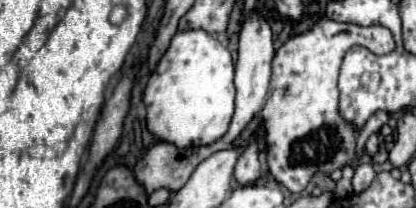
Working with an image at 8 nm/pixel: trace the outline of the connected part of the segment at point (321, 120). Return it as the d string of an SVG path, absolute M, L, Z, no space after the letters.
M321 16L303 34L291 36L273 56L271 94L263 108L267 166L277 182L291 192L303 192L317 172L331 174L349 164L355 156L357 134L351 124L339 116L337 78L343 56L353 46L365 46L377 52L393 52L395 40L385 26L341 24Z

